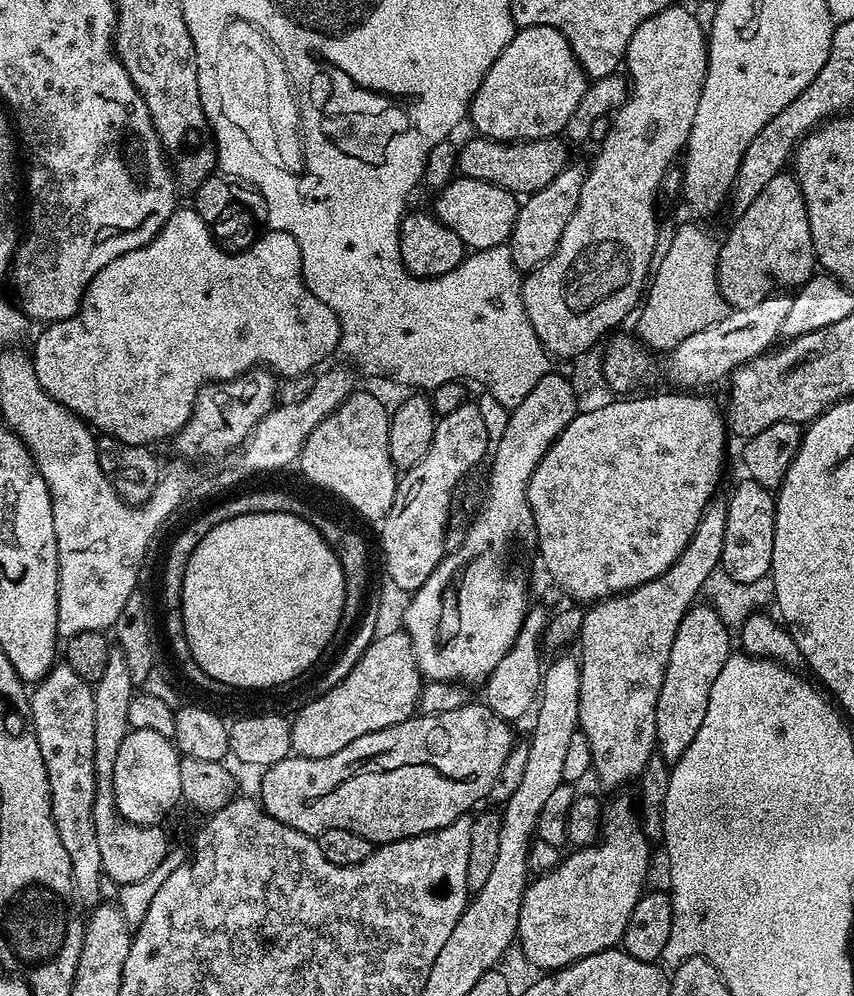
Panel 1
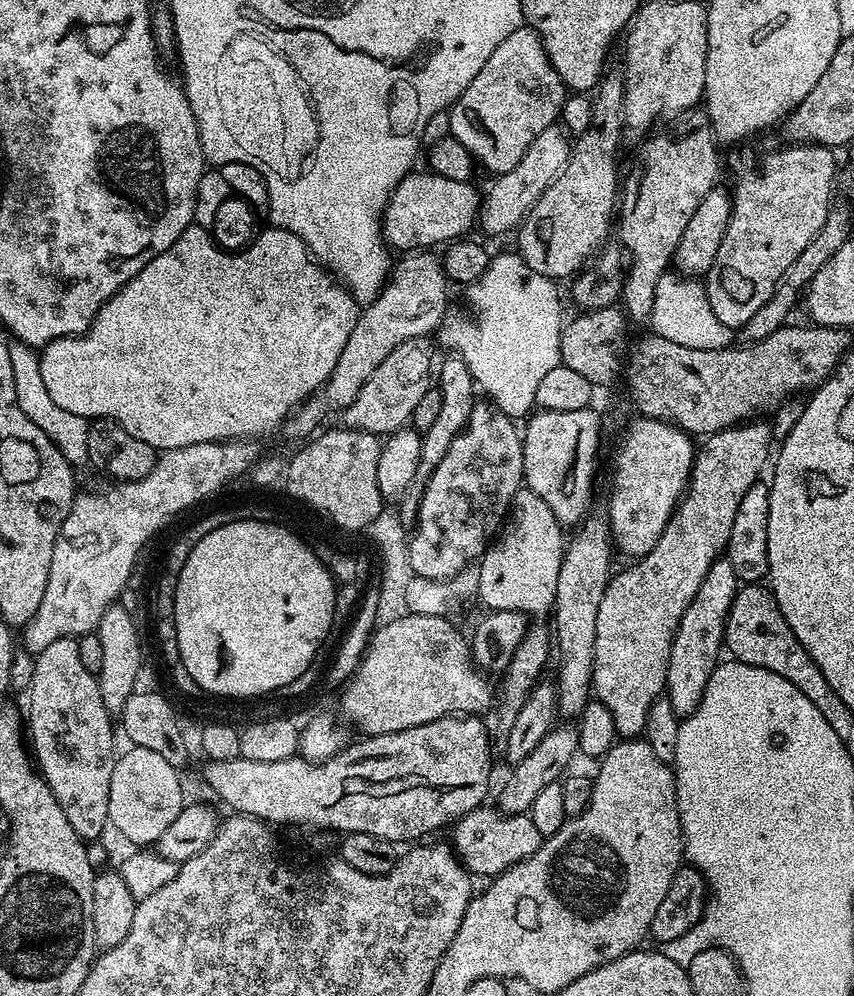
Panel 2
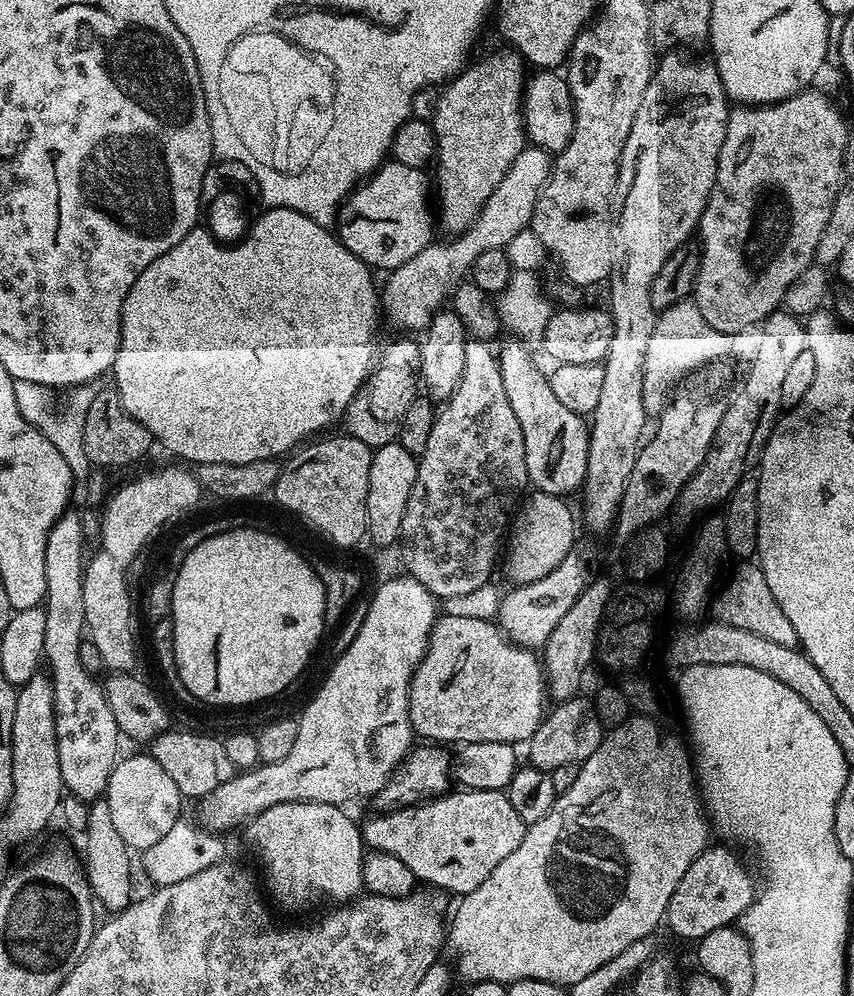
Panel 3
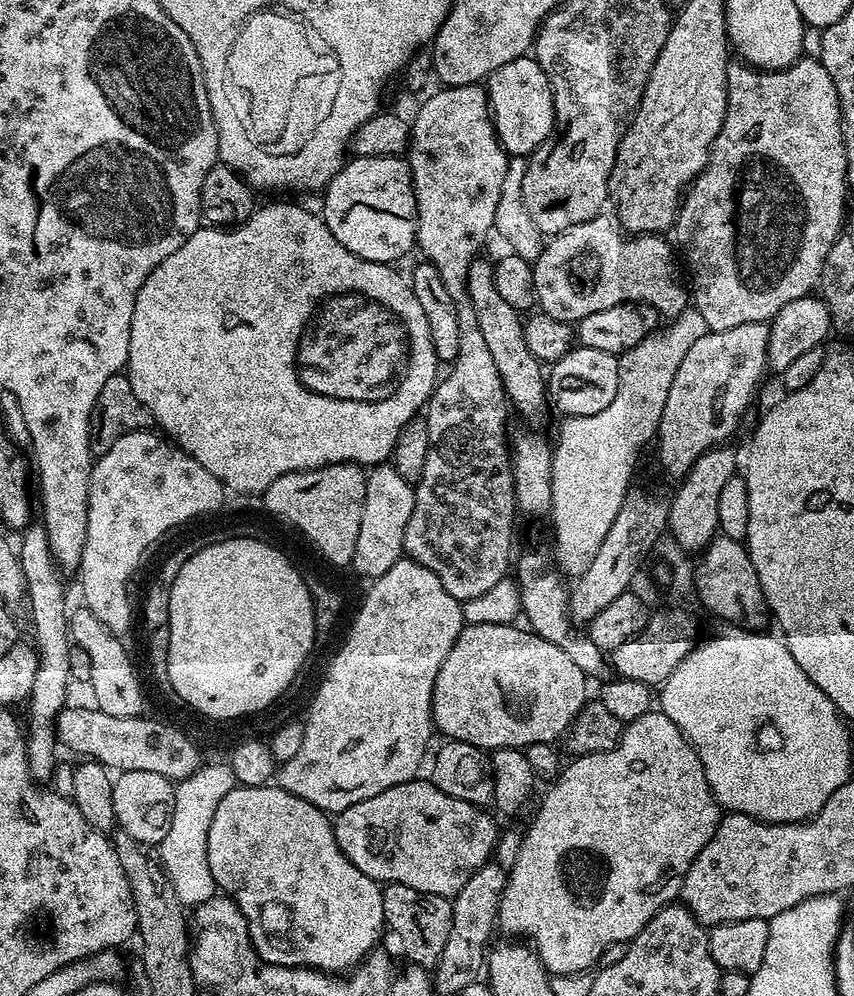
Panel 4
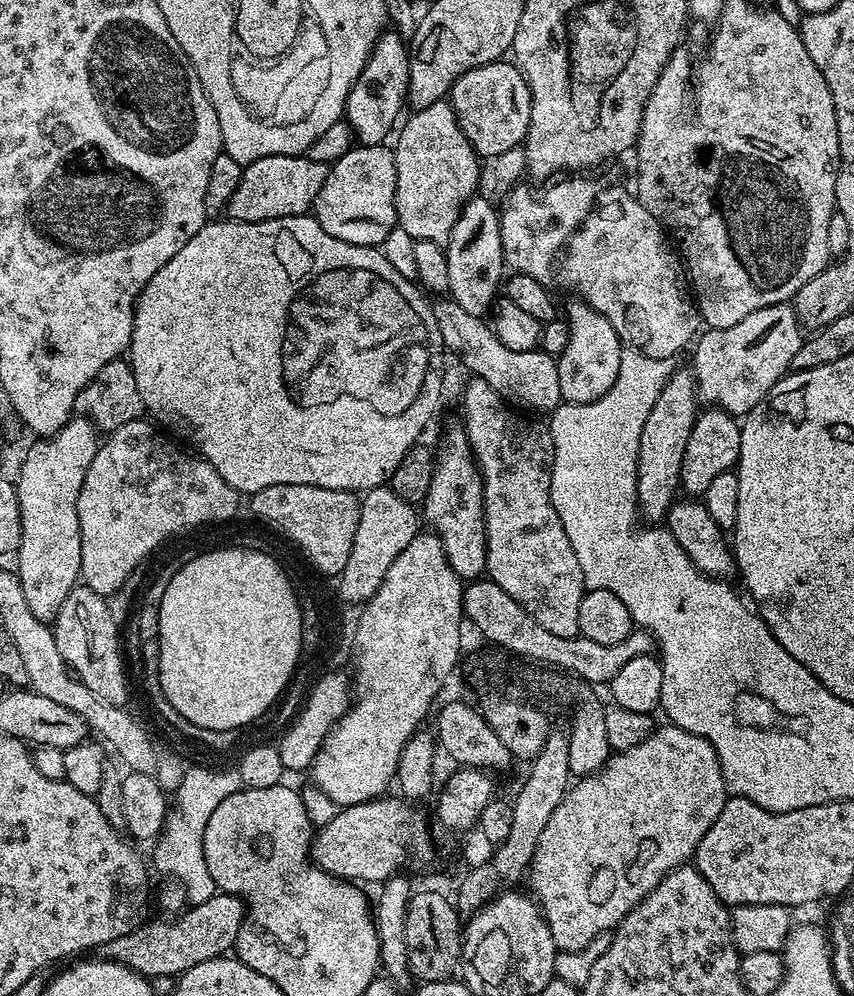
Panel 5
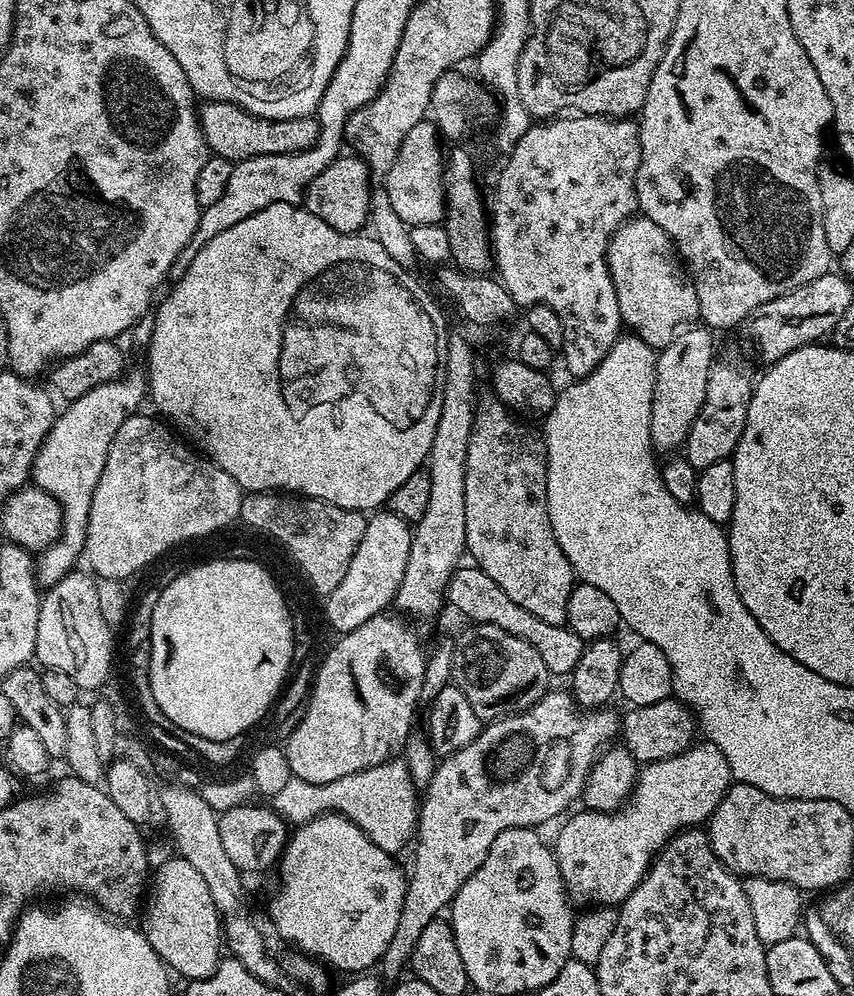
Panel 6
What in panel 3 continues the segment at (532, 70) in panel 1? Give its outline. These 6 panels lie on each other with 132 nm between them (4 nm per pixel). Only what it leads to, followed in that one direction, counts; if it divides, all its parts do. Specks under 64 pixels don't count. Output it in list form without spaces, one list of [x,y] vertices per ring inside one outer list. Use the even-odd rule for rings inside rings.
[[[507,51],[496,52],[453,75],[439,93],[437,108],[430,119],[432,133],[436,135],[434,192],[440,195],[438,224],[448,234],[467,229],[482,206],[486,206],[486,198],[494,194],[494,186],[502,182],[502,174],[510,170],[510,162],[526,147],[521,108],[526,64],[515,51]]]

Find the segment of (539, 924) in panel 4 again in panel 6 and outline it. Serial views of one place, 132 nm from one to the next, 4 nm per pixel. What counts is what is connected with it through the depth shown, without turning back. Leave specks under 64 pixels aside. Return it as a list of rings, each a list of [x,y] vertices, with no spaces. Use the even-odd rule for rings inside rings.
[[[696,742],[674,758],[643,765],[639,769],[632,795],[625,800],[621,811],[581,810],[577,816],[569,815],[563,821],[565,824],[561,826],[560,833],[556,836],[556,844],[554,843],[556,861],[562,870],[564,891],[568,893],[569,901],[576,906],[579,904],[584,904],[580,906],[619,906],[623,904],[624,899],[640,885],[640,881],[651,868],[656,853],[662,851],[676,833],[707,822],[714,814],[718,802],[722,802],[722,798],[728,793],[732,783],[732,771],[726,762],[726,754],[722,754],[722,750],[718,750],[718,746],[707,742]]]

